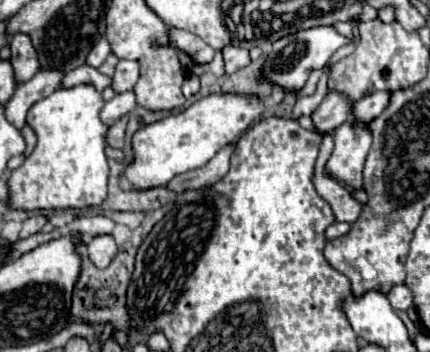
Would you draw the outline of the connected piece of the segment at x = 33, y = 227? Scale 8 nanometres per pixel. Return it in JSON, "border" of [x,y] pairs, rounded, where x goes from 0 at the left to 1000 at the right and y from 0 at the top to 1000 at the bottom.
{"border":[[[77,611],[77,616],[58,622],[58,628],[53,628],[53,651],[49,651],[49,662],[44,662],[44,679],[58,679],[58,673],[67,673],[67,668],[77,668],[77,662],[91,662],[105,634],[109,634],[109,616],[100,616],[100,611],[86,611],[86,616]]]}

